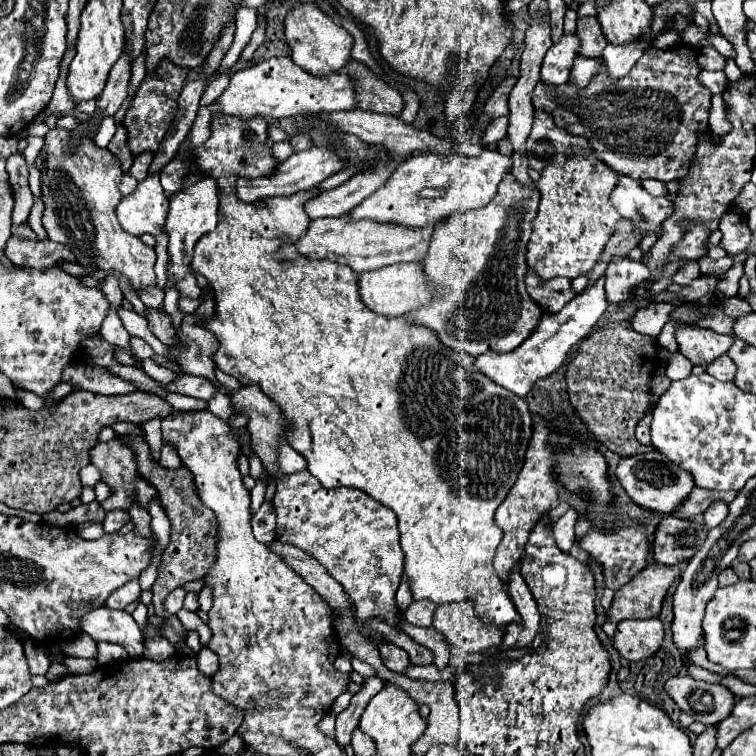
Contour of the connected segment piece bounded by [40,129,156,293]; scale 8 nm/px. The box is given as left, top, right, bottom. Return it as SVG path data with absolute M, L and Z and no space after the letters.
M50 129L44 137L42 153L46 155L44 169L40 171L44 201L42 225L48 237L68 245L80 265L124 275L136 293L156 285L154 249L126 233L114 213L122 199L118 191L118 181L122 177L120 161L108 149L98 147L90 137L80 137L70 129Z

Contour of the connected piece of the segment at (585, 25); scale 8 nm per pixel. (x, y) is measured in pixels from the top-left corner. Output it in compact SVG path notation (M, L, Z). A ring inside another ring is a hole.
M580 17L576 21L576 25L578 25L576 35L580 39L580 55L584 55L584 57L602 55L602 51L608 43L602 35L598 19L596 17Z

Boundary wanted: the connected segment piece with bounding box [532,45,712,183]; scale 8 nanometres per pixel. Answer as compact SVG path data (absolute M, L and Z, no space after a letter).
M678 45L670 49L648 49L632 67L632 71L620 79L608 79L606 67L592 79L586 89L574 89L570 83L564 85L546 85L538 83L532 91L532 105L534 109L548 111L556 125L568 129L572 135L582 135L590 139L596 155L608 163L616 173L630 175L632 179L660 179L664 183L680 179L686 175L690 159L696 151L696 137L694 129L702 131L708 127L708 107L710 107L710 93L706 87L698 83L700 67L696 63L696 47Z

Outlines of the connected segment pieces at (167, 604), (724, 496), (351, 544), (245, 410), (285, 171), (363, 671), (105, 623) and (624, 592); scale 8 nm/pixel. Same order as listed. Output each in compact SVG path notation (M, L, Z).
M182 587L174 589L166 599L164 599L164 611L168 611L170 615L176 615L182 609L182 601L184 601L186 591Z
M694 487L692 495L688 499L684 499L684 503L680 503L680 507L674 511L674 515L682 517L682 519L690 519L690 517L702 515L706 511L706 507L717 500L730 504L735 499L736 493L734 491L706 491L706 489Z
M308 471L280 475L274 509L278 515L276 539L314 557L332 575L356 607L358 619L380 617L396 625L396 589L402 581L404 555L398 543L398 523L392 509L360 489L326 489Z
M242 385L236 391L230 391L230 405L236 413L248 417L246 429L252 435L254 449L262 465L276 473L276 443L284 435L284 419L278 407L260 391L256 385Z
M312 147L312 149L300 151L300 153L292 153L286 161L278 163L276 169L266 177L258 177L258 179L240 177L236 181L236 195L244 203L254 203L254 201L264 199L264 197L288 197L292 193L316 187L320 181L324 181L326 177L334 175L340 169L342 169L342 163L334 155L334 151L330 151L326 147Z
M355 656L352 657L351 664L353 670L361 674L364 678L376 676L374 669L370 665L360 661L360 659Z
M108 607L92 609L82 617L80 627L84 633L90 633L94 641L112 641L122 645L132 658L143 655L143 635L134 617L126 611Z
M684 563L676 567L648 565L626 587L616 591L608 619L620 623L624 619L652 619L662 611L662 601L668 589L678 581Z

